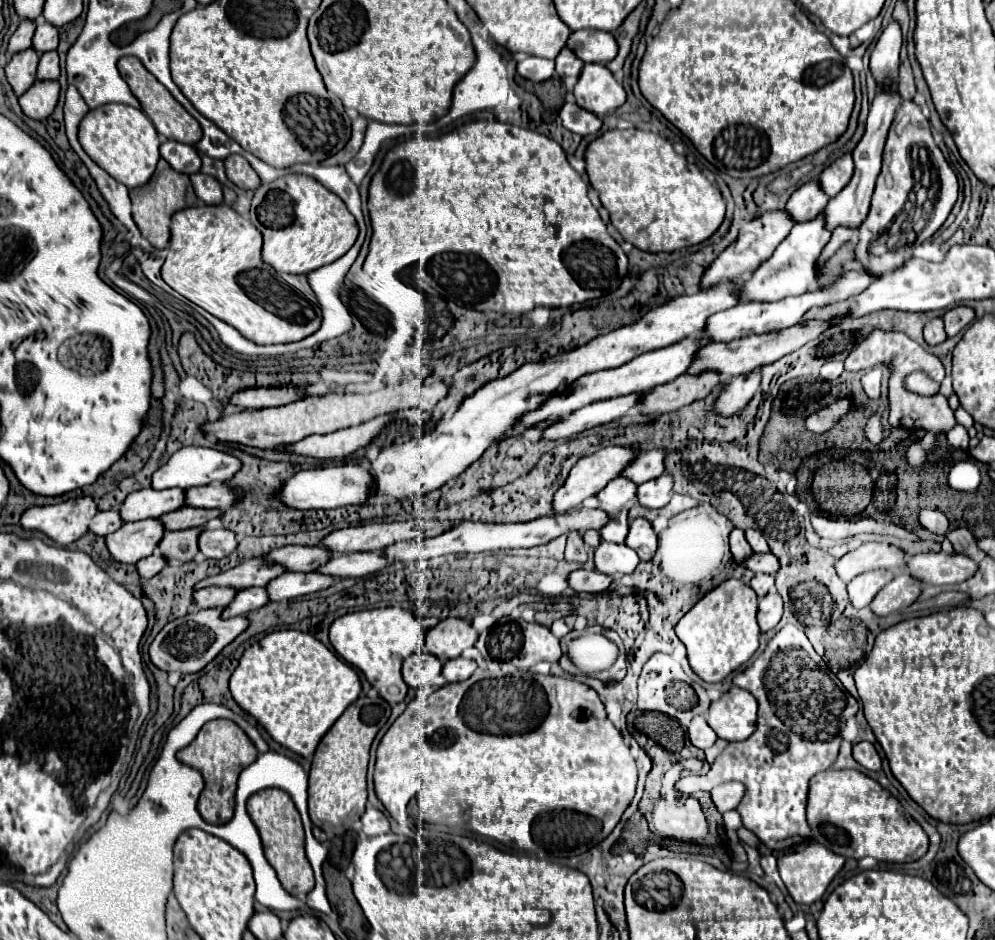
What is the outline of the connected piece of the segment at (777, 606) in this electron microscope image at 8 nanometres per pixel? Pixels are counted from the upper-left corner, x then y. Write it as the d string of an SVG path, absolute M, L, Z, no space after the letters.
M772 589L766 597L760 599L760 605L758 605L758 625L760 625L760 631L766 633L770 629L774 629L778 625L782 617L782 599L778 595L776 589Z

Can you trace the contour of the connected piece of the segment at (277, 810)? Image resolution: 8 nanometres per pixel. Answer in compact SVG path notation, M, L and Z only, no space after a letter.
M262 789L248 799L248 813L260 831L264 855L274 867L282 887L290 895L306 899L306 895L314 889L314 873L304 849L304 827L300 821L300 813L290 795L282 789Z

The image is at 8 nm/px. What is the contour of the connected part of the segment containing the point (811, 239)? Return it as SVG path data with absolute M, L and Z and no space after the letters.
M818 215L814 221L806 221L806 223L796 223L790 231L790 235L778 245L778 249L774 251L774 255L764 261L752 275L752 279L748 279L742 287L744 287L744 301L776 301L776 299L784 299L784 297L792 297L792 295L802 295L804 291L808 291L808 287L816 285L816 265L818 265L818 257L824 251L824 247L828 245L830 233L824 229L824 219L822 215Z

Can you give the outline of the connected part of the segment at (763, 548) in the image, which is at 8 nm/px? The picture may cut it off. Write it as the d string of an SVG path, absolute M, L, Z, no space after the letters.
M746 529L746 541L750 543L750 547L756 551L756 553L768 553L768 543L764 539L764 535L756 529Z

